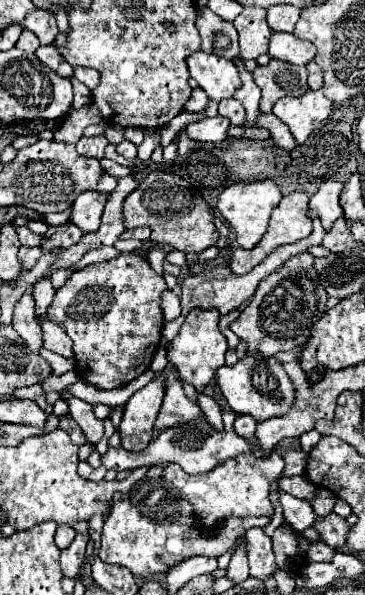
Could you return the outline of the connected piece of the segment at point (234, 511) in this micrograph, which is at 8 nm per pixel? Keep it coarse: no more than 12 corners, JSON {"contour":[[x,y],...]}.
{"contour":[[243,455],[163,479],[205,527],[227,517],[271,517],[269,487],[285,463]]}

